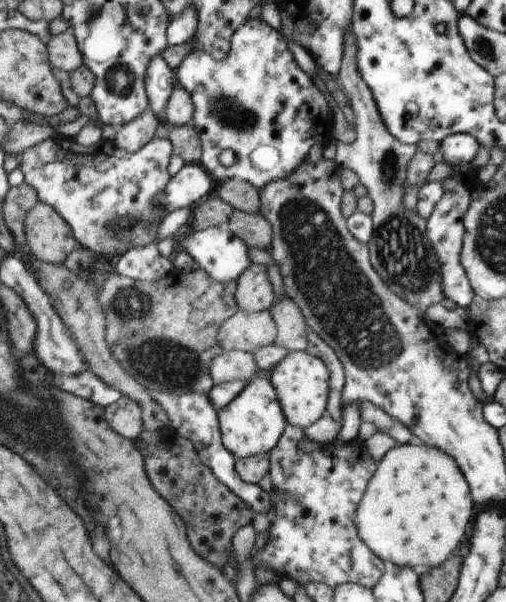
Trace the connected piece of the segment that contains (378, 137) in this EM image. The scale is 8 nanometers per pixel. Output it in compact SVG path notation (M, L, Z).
M352 33L346 34L342 71L338 71L336 77L340 83L340 88L348 97L352 113L354 113L353 128L356 139L348 144L338 141L335 144L333 159L334 162L340 163L342 168L350 169L356 174L358 182L366 189L366 196L372 201L373 209L369 215L372 234L366 244L369 248L369 263L376 269L376 273L381 277L382 281L401 299L404 299L406 303L414 304L414 307L418 307L418 315L422 315L422 319L425 319L426 307L432 305L432 303L442 302L444 291L442 291L442 283L440 283L440 261L438 261L438 255L436 255L434 247L430 245L430 241L426 236L427 220L422 219L416 211L406 209L402 205L406 169L409 167L409 159L418 151L418 148L415 144L399 143L385 127L380 112L377 111L376 100L373 99L373 94L366 87L365 81L361 79L361 75L357 71L357 40L354 39Z

